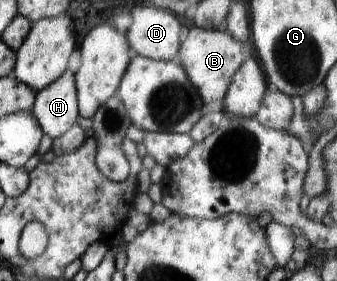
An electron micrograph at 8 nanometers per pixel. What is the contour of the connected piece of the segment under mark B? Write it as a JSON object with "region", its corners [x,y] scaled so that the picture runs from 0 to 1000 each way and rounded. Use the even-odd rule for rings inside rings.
{"region":[[[570,96],[534,167],[531,231],[546,246],[567,295],[579,302],[602,356],[605,381],[629,374],[641,359],[659,359],[685,310],[688,267],[706,260],[721,231],[724,160],[712,139],[700,139],[682,110],[653,103],[593,103]]]}

